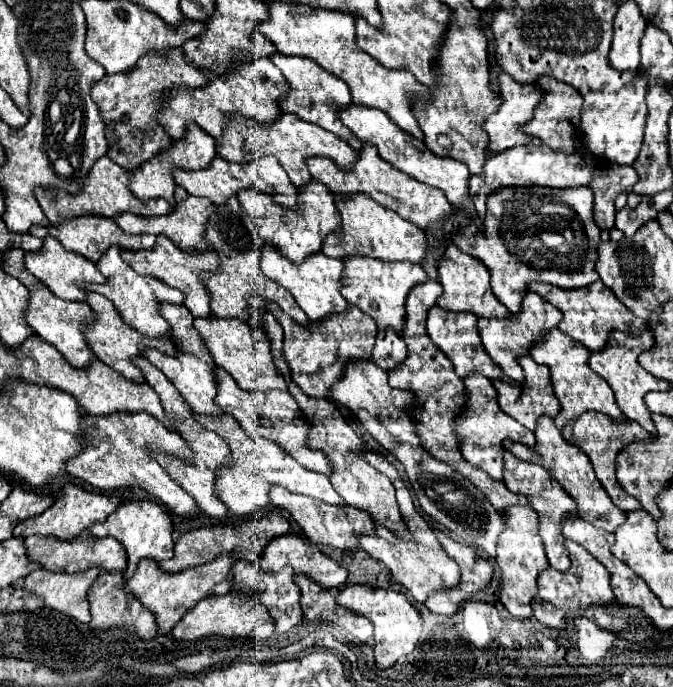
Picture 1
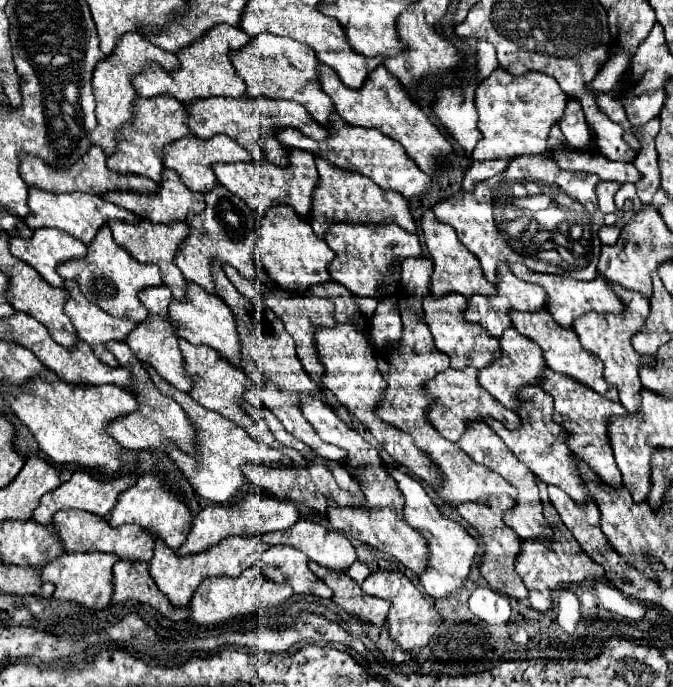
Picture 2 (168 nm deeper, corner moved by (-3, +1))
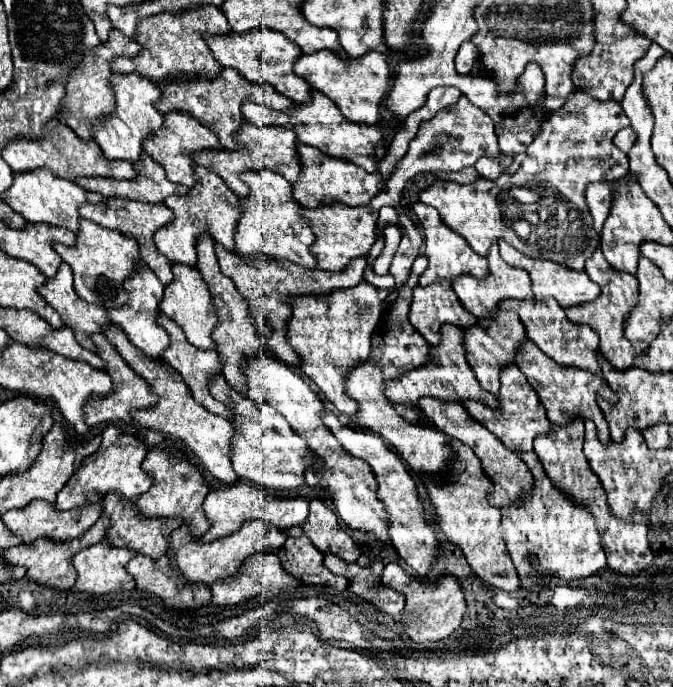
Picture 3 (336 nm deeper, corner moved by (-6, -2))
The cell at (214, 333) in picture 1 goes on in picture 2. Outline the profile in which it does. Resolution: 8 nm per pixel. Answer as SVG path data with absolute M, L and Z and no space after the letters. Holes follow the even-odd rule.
M188 284L186 286L186 298L184 300L172 300L168 306L168 318L172 316L172 322L176 324L176 334L186 338L192 346L200 346L206 344L214 350L218 350L220 354L224 354L224 358L228 358L228 362L236 368L240 368L240 340L238 340L238 332L236 332L236 322L234 316L230 312L230 308L218 298L212 296L210 292L204 292L204 288L200 288L198 284Z

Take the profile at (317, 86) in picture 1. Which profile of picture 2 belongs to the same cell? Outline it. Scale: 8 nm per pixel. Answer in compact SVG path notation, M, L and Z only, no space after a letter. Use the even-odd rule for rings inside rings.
M262 32L256 38L250 38L248 46L232 52L230 60L238 76L244 80L250 96L268 96L274 100L278 98L294 100L302 104L316 122L320 122L322 126L328 124L328 116L334 112L334 104L320 90L318 60L312 48L308 48L308 44L300 44L296 40L288 40L288 38L274 36L270 32Z

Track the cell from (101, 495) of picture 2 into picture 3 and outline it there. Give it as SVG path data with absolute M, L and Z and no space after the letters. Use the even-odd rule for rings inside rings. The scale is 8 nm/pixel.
M107 427L103 431L99 449L81 463L81 467L75 471L75 475L59 491L55 509L65 511L65 509L75 509L75 507L87 507L91 491L99 493L99 495L117 491L117 493L121 493L121 499L125 499L125 501L137 499L139 495L147 493L151 487L151 479L145 475L145 471L141 467L145 455L147 455L147 449L139 439L135 439L129 433L123 433L119 427Z

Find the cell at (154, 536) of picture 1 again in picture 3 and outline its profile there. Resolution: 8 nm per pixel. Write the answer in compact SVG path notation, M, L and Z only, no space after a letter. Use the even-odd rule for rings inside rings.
M160 445L151 449L143 461L143 469L149 477L153 477L153 485L145 495L141 495L135 501L135 509L145 519L155 519L155 517L181 519L185 525L189 525L191 535L199 539L209 529L209 521L205 519L201 507L203 499L209 493L209 485L203 481L203 475L185 460L186 454L176 448L161 449Z

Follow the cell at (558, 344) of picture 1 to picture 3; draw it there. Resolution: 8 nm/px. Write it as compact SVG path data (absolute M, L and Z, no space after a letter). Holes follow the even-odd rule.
M507 299L499 303L501 311L515 311L527 331L527 337L555 363L567 365L567 367L579 367L585 371L593 371L593 375L601 375L599 363L597 363L597 349L599 349L599 337L591 327L587 325L575 325L567 319L565 311L555 303L555 299L545 299L545 301L517 301L517 299Z

